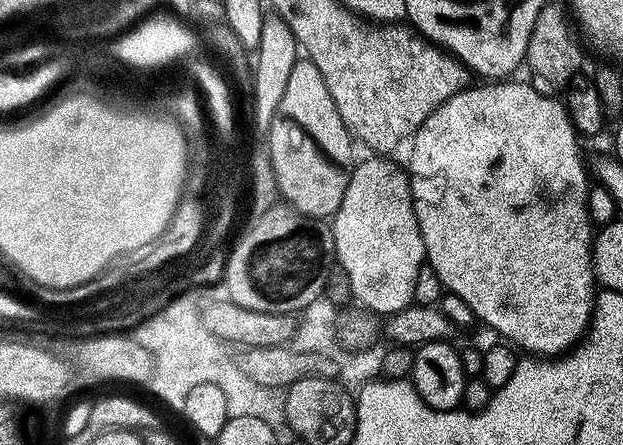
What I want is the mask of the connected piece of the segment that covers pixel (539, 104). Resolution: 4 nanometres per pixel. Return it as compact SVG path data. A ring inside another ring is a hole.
M488 81L485 82L485 87L469 86L450 97L450 101L446 101L438 109L434 109L434 113L426 117L426 121L410 140L412 156L406 162L406 170L412 184L412 204L424 242L424 257L440 278L441 288L462 297L462 301L470 305L473 316L479 322L481 319L486 326L493 327L501 335L497 335L501 340L515 345L521 352L524 350L524 353L532 357L559 357L571 351L584 338L588 322L592 320L594 224L588 217L590 171L586 163L584 167L584 159L580 156L581 140L576 134L576 126L570 121L567 106L559 98L538 93L531 82L512 82Z

